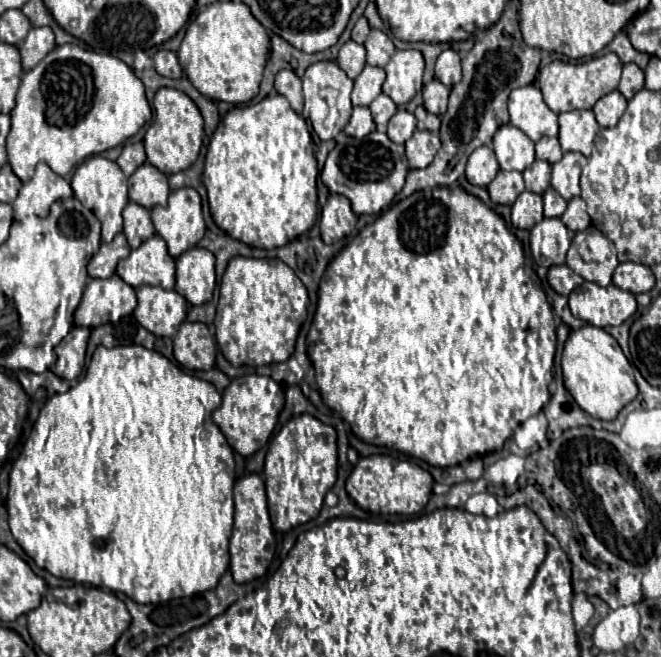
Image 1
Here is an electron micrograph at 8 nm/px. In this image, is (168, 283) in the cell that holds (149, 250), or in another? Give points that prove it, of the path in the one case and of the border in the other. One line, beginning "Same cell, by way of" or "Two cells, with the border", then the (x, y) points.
Same cell, by way of (153, 254)

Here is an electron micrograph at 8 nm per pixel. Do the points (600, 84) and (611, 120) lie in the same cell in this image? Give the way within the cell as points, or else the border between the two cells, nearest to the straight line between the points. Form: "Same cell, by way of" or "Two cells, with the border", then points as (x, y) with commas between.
Two cells, with the border (592, 110), (594, 108), (594, 105), (602, 97), (604, 97), (604, 95), (608, 95), (608, 93), (617, 90)

